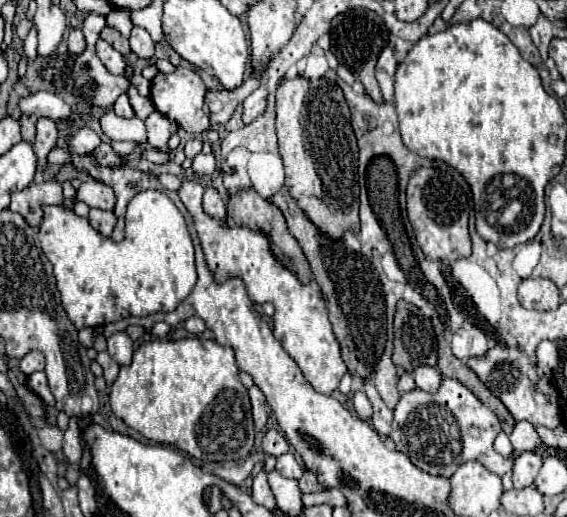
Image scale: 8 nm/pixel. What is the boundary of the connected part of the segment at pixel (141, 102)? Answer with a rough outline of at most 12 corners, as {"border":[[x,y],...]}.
{"border":[[130,86],[130,104],[136,116],[146,120],[154,112],[148,96]]}

